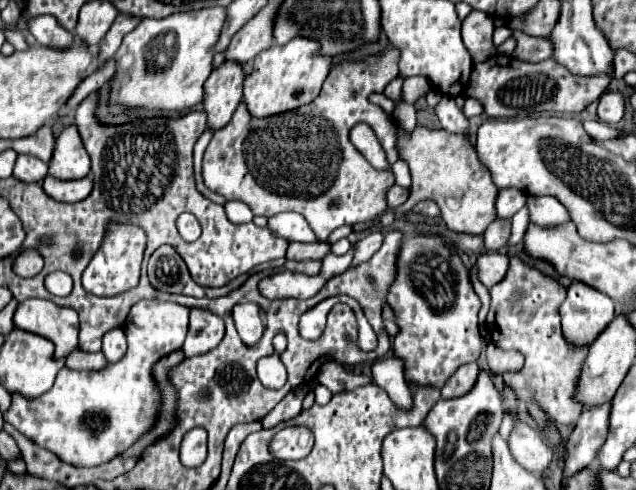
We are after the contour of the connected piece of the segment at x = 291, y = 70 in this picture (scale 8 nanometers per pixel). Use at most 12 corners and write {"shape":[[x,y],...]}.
{"shape":[[293,38],[255,56],[251,116],[311,104],[329,74],[319,44]]}

